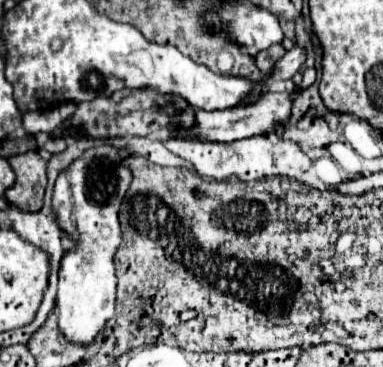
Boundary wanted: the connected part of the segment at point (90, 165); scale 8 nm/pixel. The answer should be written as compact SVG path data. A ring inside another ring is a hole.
M94 147L88 149L80 159L76 159L54 185L54 211L58 223L68 231L78 243L76 251L68 251L60 265L58 281L58 327L60 333L70 343L88 345L104 329L106 321L114 315L116 299L116 273L114 273L114 253L120 247L122 231L118 223L120 203L130 187L132 175L122 165L122 157L114 147Z

